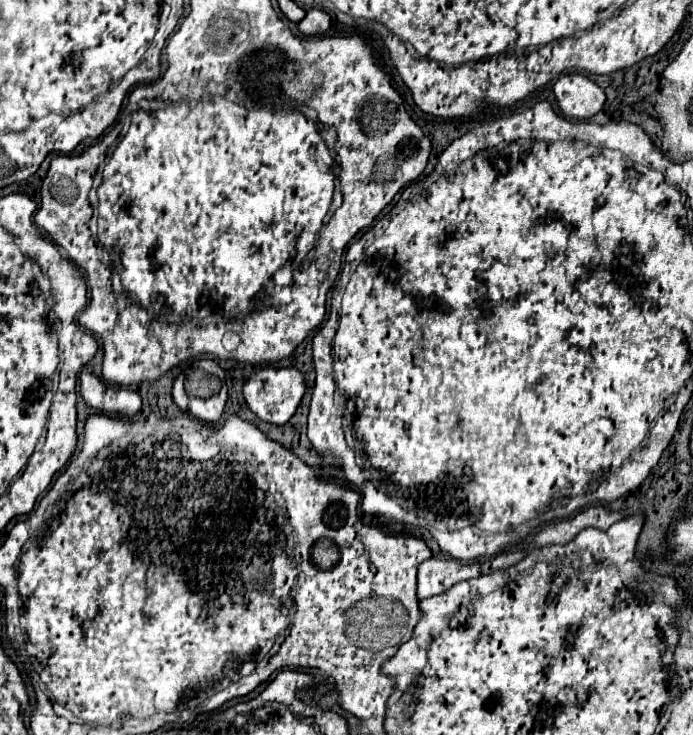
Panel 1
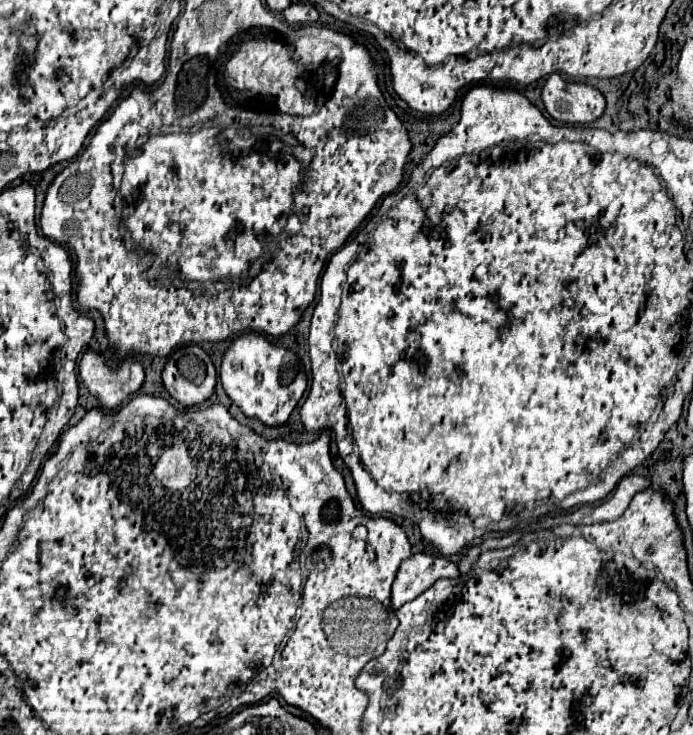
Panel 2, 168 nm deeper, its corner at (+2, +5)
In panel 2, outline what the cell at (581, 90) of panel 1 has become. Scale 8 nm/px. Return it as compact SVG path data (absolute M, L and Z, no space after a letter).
M550 74L542 88L546 112L562 124L588 124L604 112L604 96L598 88L568 82L560 74Z

